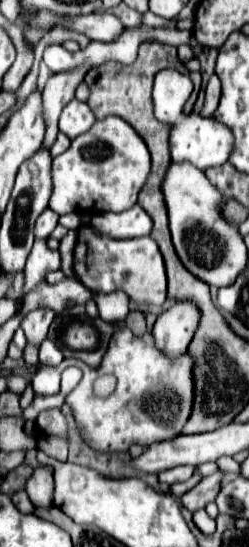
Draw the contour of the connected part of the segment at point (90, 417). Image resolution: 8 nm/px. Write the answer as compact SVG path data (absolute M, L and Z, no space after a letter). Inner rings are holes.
M119 328L111 336L111 344L101 360L103 364L99 368L91 368L85 362L77 358L65 358L59 366L41 366L33 376L33 390L39 394L59 394L61 390L61 374L67 366L77 366L83 370L81 382L67 394L67 404L71 406L71 412L77 420L81 420L81 438L87 446L91 446L97 452L127 452L133 444L141 444L143 448L151 446L151 442L163 442L171 440L183 434L183 426L187 418L191 416L193 406L193 392L195 382L191 378L191 354L181 354L179 358L167 356L163 350L155 346L155 340L149 332L141 336L135 336L129 328ZM101 374L111 374L117 378L117 386L109 396L97 396L93 392L93 382Z

